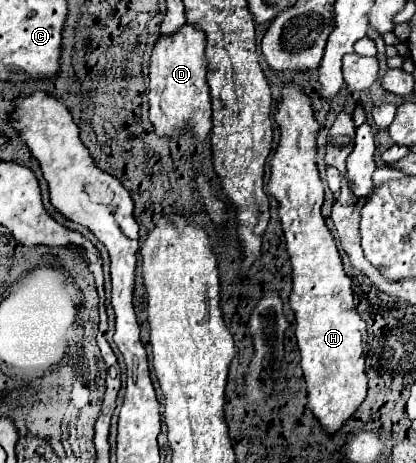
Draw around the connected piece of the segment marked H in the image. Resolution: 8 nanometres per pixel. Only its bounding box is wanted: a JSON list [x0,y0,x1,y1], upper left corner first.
[269,87,367,433]

